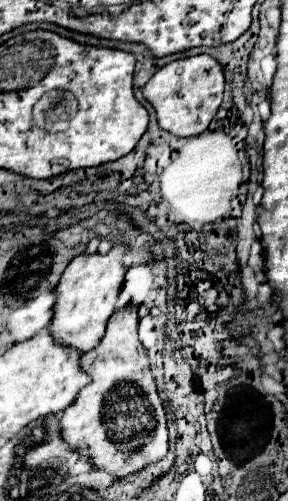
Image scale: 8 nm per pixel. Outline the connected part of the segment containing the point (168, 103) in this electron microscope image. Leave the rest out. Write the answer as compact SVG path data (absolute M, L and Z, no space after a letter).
M191 56L191 58L181 58L173 60L171 64L163 66L143 88L143 96L151 106L155 108L157 114L157 124L175 134L175 136L197 136L205 132L215 118L221 98L223 98L223 86L225 86L225 76L221 64L207 56Z

